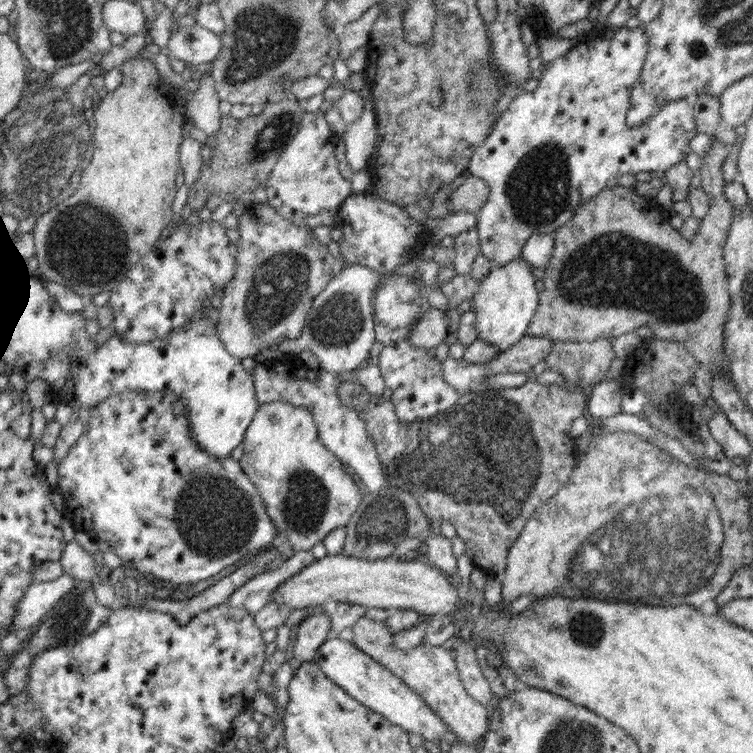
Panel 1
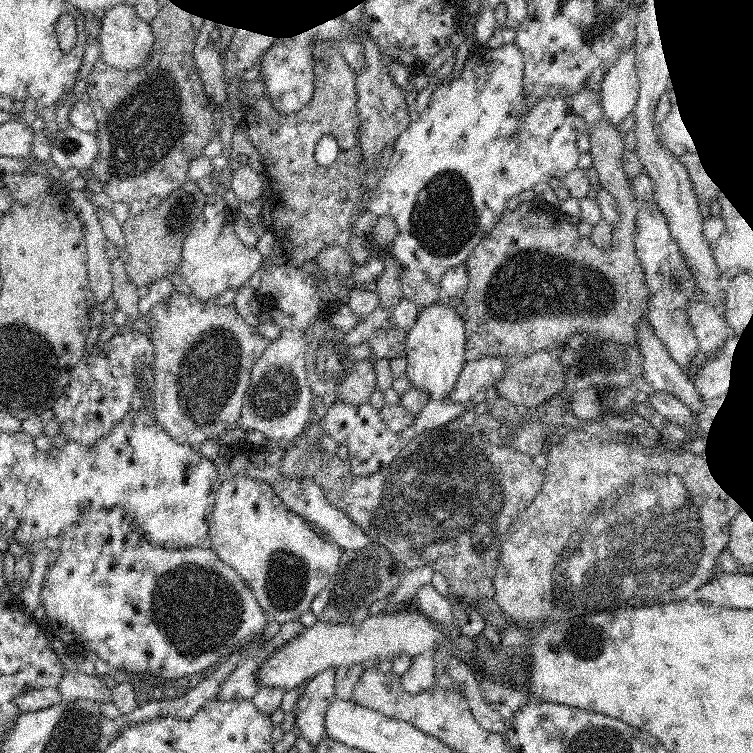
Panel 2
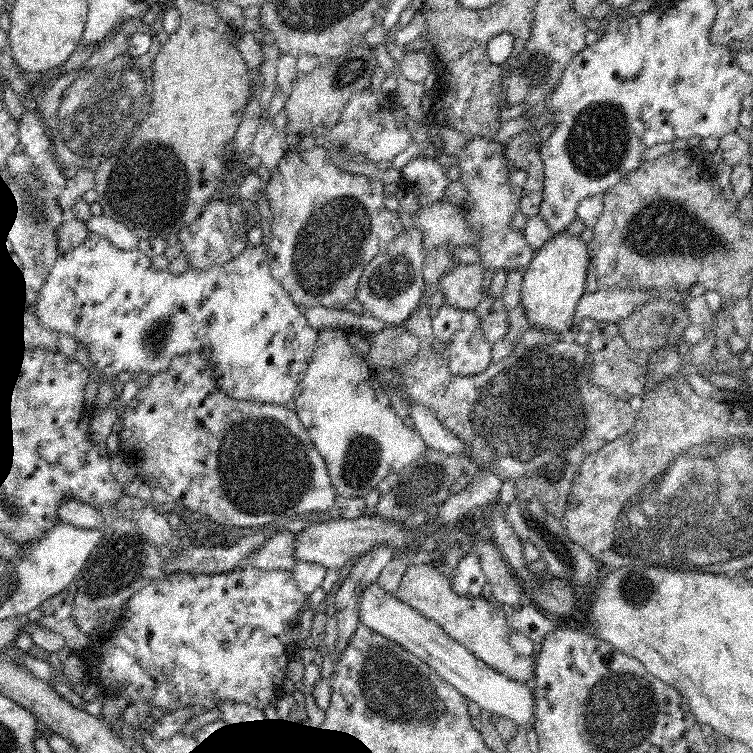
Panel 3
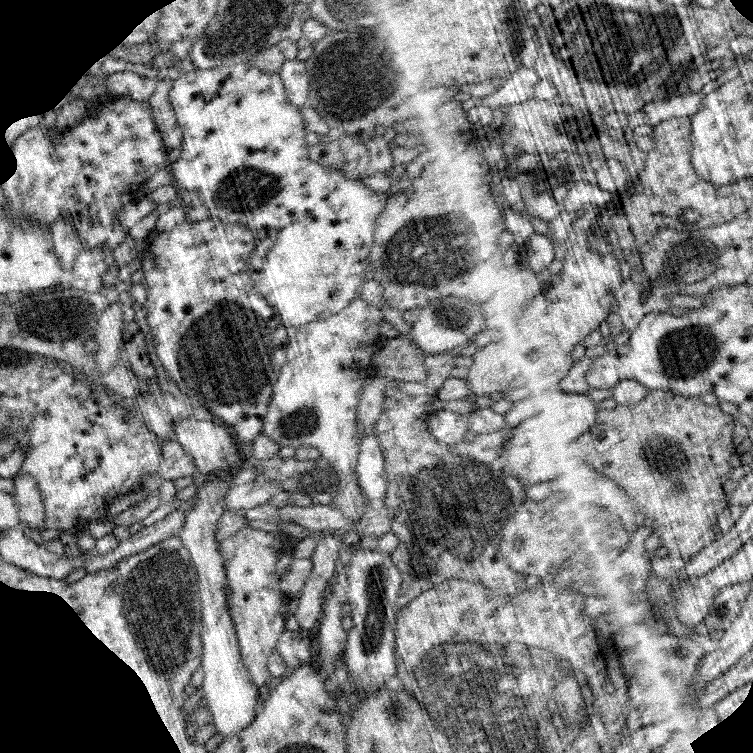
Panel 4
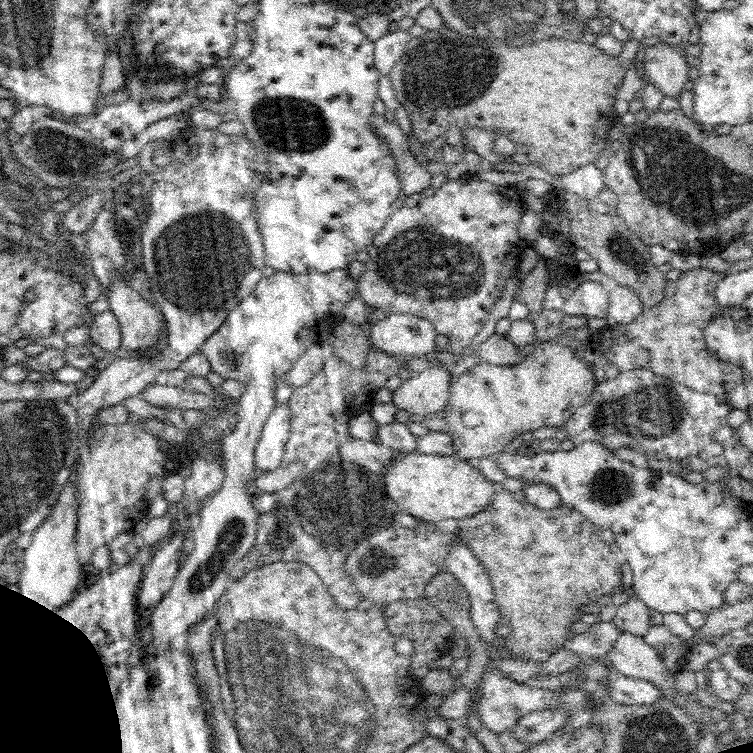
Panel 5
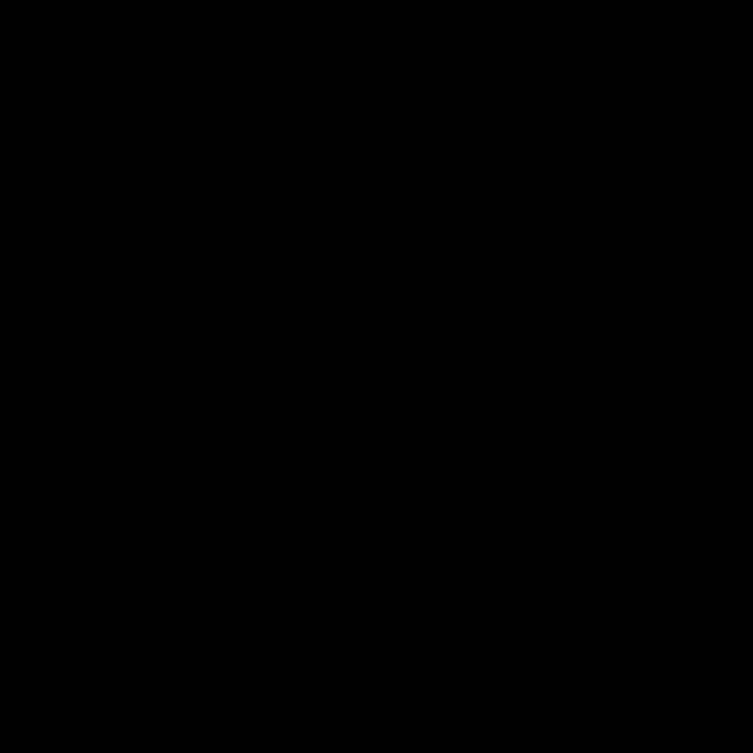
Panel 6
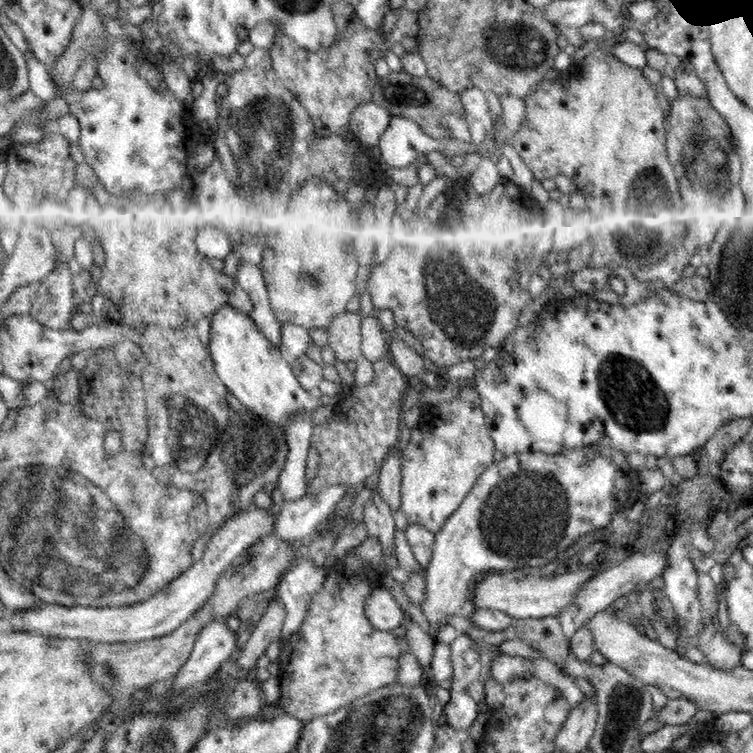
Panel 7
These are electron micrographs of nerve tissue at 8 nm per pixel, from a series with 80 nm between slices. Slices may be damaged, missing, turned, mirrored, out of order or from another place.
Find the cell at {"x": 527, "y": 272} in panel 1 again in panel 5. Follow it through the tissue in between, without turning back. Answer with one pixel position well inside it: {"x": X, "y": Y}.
{"x": 430, "y": 488}

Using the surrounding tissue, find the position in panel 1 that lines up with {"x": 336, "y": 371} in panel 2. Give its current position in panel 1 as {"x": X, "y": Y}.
{"x": 403, "y": 313}

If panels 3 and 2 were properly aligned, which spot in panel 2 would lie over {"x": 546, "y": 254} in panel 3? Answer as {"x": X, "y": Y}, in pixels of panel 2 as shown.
{"x": 422, "y": 336}

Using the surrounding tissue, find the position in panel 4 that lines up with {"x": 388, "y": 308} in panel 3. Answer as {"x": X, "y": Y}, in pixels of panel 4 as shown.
{"x": 427, "y": 333}

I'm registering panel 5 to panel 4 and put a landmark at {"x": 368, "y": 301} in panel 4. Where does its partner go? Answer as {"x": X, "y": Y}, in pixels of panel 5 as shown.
{"x": 350, "y": 278}

